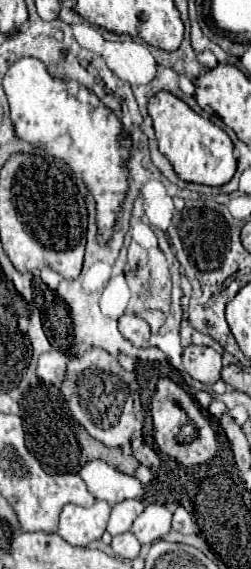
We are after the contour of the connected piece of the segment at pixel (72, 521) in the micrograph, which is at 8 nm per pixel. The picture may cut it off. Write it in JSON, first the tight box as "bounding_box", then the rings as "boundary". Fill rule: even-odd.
{"bounding_box":[59,500,111,546],"boundary":[[[97,500],[93,506],[83,508],[67,504],[61,510],[59,536],[73,546],[87,546],[93,540],[99,540],[105,532],[109,520],[111,504]]]}

